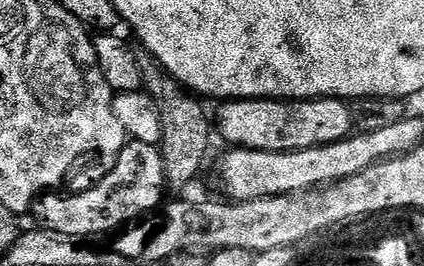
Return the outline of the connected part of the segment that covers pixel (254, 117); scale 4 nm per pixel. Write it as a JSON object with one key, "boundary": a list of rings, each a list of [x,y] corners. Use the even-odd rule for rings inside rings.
{"boundary":[[[234,98],[220,103],[215,110],[215,134],[230,147],[263,152],[291,152],[338,142],[354,133],[353,112],[348,101],[339,98],[314,98],[312,100],[278,100],[276,98]]]}

